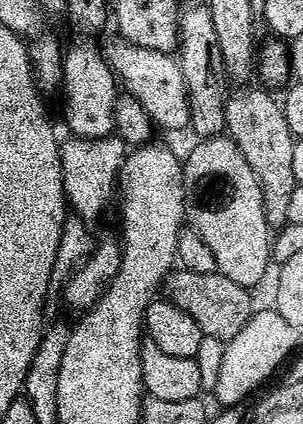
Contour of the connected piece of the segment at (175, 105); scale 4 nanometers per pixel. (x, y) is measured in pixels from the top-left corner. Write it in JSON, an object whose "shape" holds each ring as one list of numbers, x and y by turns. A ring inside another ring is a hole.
{"shape":[[113,38,104,44,104,55,113,70,117,83,124,87,125,95,131,96,144,106,148,118,158,127,189,129,189,104,186,97,184,74,171,53,148,50,121,38]]}

